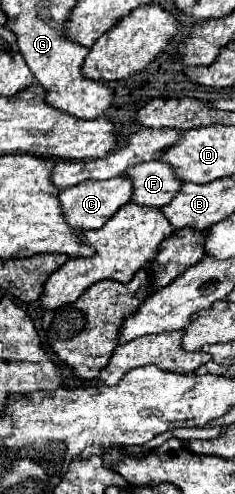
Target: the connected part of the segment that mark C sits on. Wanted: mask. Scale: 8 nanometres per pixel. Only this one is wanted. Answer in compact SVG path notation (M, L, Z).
M110 178L110 180L86 180L82 184L78 184L76 188L66 188L58 194L58 200L62 202L62 214L66 216L68 224L72 224L74 230L86 232L86 230L96 230L102 228L106 224L106 220L130 200L130 180L126 178Z

